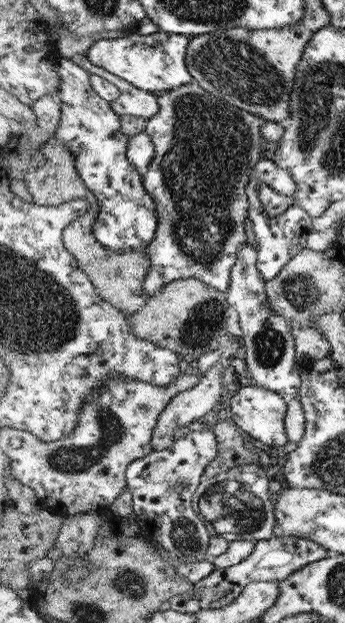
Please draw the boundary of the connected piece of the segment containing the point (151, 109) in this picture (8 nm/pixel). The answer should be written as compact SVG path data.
M77 55L73 58L77 64L80 64L83 68L86 68L92 75L98 74L108 78L111 82L114 82L122 91L121 97L115 100L112 104L115 108L115 112L119 113L121 118L127 114L133 114L135 117L142 117L150 121L161 113L161 94L160 92L148 92L139 89L138 86L131 84L131 82L121 78L117 74L113 74L106 68L97 66L86 55Z

